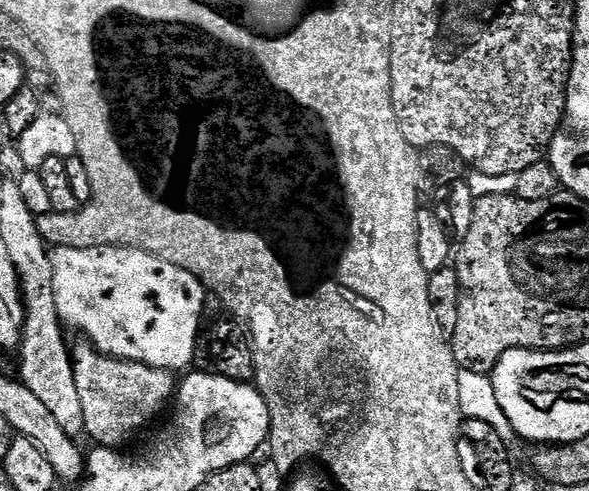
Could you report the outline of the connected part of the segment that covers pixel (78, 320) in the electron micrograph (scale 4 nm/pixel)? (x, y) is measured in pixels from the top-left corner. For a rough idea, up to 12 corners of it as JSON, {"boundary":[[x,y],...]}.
{"boundary":[[56,247],[59,318],[96,351],[195,359],[193,273],[136,247]]}

